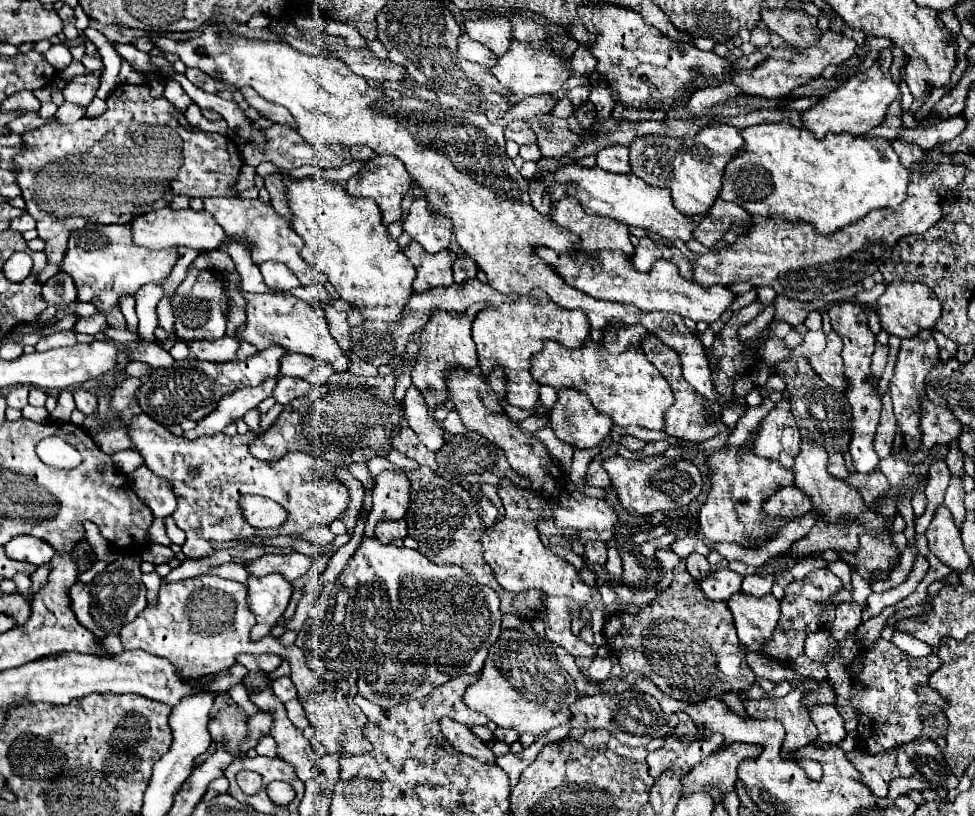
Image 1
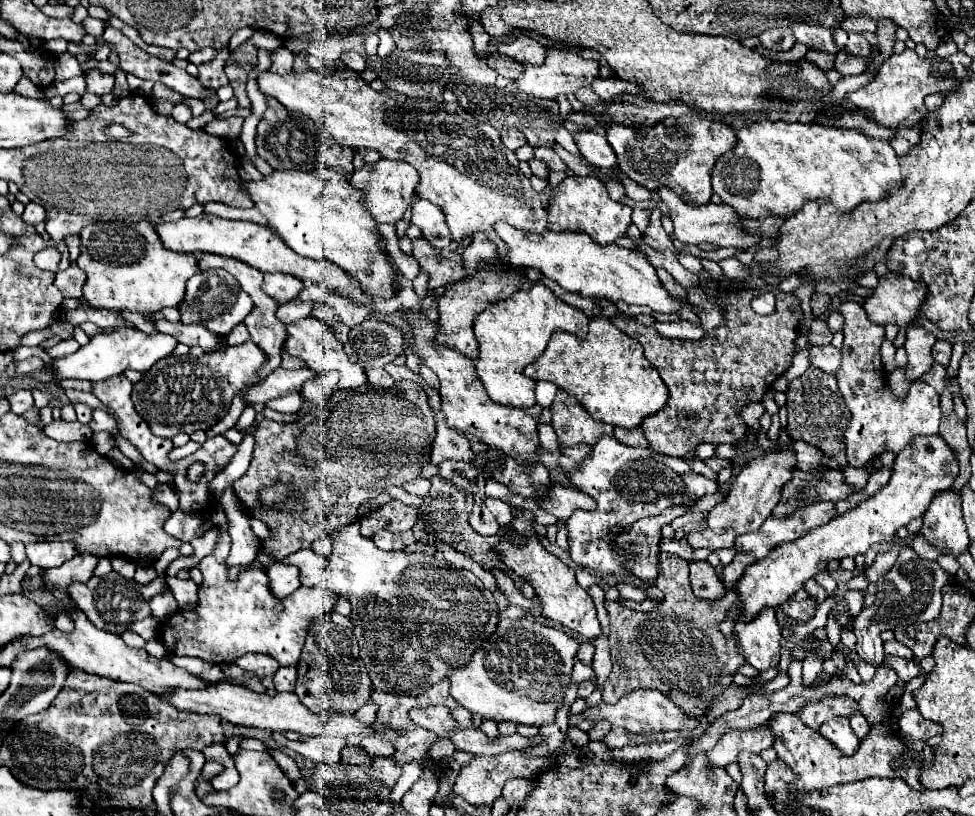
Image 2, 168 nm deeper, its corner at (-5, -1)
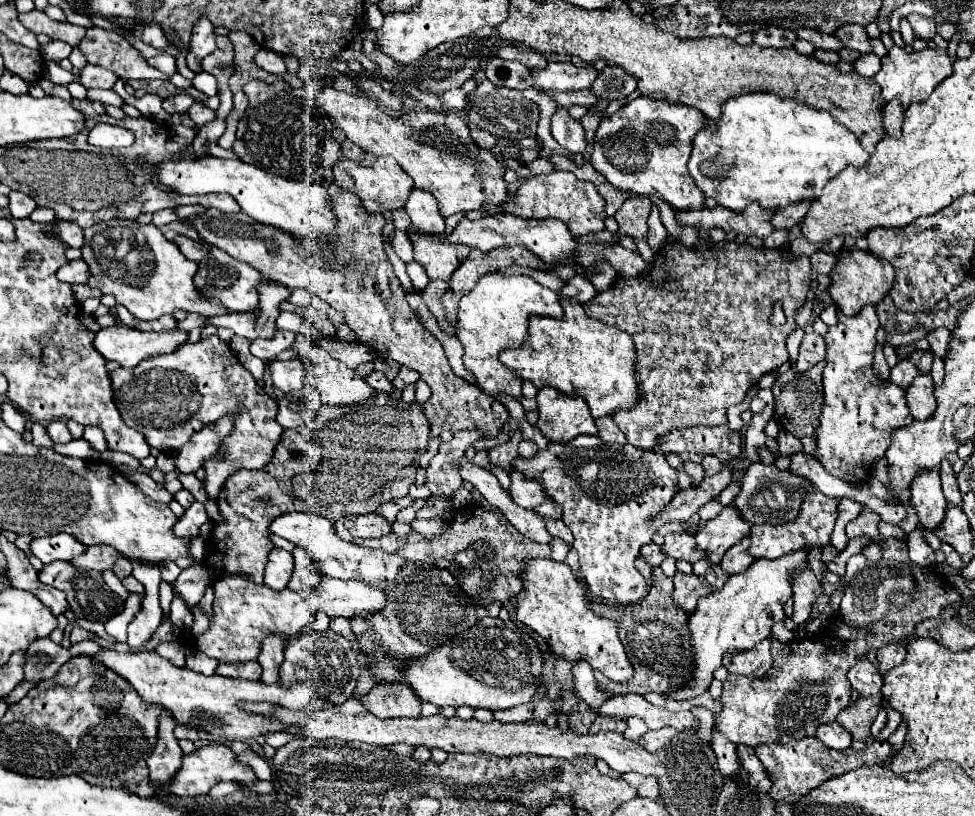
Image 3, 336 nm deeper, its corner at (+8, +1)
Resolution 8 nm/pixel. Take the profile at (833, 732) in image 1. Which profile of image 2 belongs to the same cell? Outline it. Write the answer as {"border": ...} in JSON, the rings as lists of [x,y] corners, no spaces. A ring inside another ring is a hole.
{"border":[[[834,717],[832,721],[826,721],[820,729],[818,729],[826,739],[830,739],[842,755],[852,755],[858,749],[858,737],[854,735],[852,727],[850,727],[850,719],[848,717]]]}

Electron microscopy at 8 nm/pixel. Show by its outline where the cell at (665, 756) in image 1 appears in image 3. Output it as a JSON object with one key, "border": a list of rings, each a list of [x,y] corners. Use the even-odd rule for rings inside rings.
{"border":[[[663,727],[659,731],[647,731],[643,737],[641,737],[641,747],[649,753],[655,753],[659,751],[663,745],[667,745],[671,739],[675,736],[675,729],[673,727]]]}

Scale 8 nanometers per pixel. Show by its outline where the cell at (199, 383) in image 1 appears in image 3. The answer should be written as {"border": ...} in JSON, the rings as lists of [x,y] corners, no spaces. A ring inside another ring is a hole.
{"border":[[[217,335],[199,339],[197,343],[183,343],[169,355],[143,359],[131,371],[119,367],[109,377],[113,401],[123,421],[143,433],[149,447],[157,451],[179,451],[193,433],[225,415],[235,416],[232,432],[222,440],[218,452],[203,463],[203,483],[209,499],[219,495],[231,473],[239,469],[263,469],[273,459],[275,445],[283,433],[275,421],[277,401],[257,385],[253,375]]]}

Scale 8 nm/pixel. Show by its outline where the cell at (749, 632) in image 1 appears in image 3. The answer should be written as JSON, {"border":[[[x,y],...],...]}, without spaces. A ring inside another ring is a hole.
{"border":[[[765,639],[751,651],[723,657],[723,667],[729,673],[745,675],[749,679],[755,679],[755,675],[765,675],[771,669],[771,641]]]}

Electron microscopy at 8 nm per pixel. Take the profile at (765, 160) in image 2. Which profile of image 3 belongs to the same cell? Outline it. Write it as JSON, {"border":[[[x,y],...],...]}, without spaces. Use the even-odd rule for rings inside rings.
{"border":[[[755,91],[729,97],[721,105],[721,117],[713,125],[715,129],[705,127],[693,137],[693,151],[687,169],[695,185],[707,197],[713,197],[721,207],[731,211],[743,211],[743,207],[753,201],[767,209],[781,209],[795,201],[817,199],[823,187],[839,171],[843,171],[843,167],[861,167],[869,159],[869,153],[863,151],[855,135],[845,125],[835,121],[827,111],[811,109],[805,103],[797,103],[795,99],[781,97],[777,93]]]}

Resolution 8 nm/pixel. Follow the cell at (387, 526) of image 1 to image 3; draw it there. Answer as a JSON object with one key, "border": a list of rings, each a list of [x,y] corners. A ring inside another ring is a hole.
{"border":[[[389,533],[387,537],[381,537],[381,539],[369,539],[369,541],[359,541],[361,547],[373,547],[373,549],[383,549],[385,553],[395,553],[399,547],[403,547],[405,543],[405,537],[399,537],[395,533]]]}

